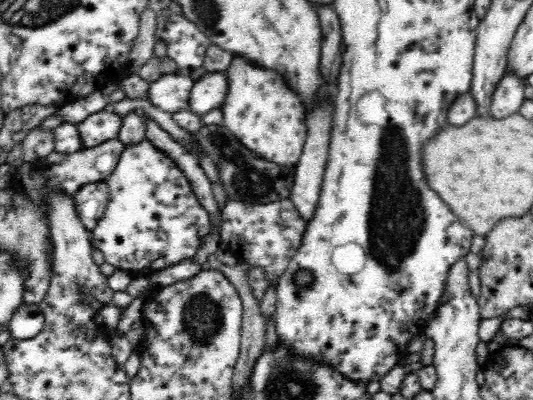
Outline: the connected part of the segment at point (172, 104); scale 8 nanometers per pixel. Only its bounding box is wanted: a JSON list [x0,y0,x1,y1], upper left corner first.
[150,72,194,112]

